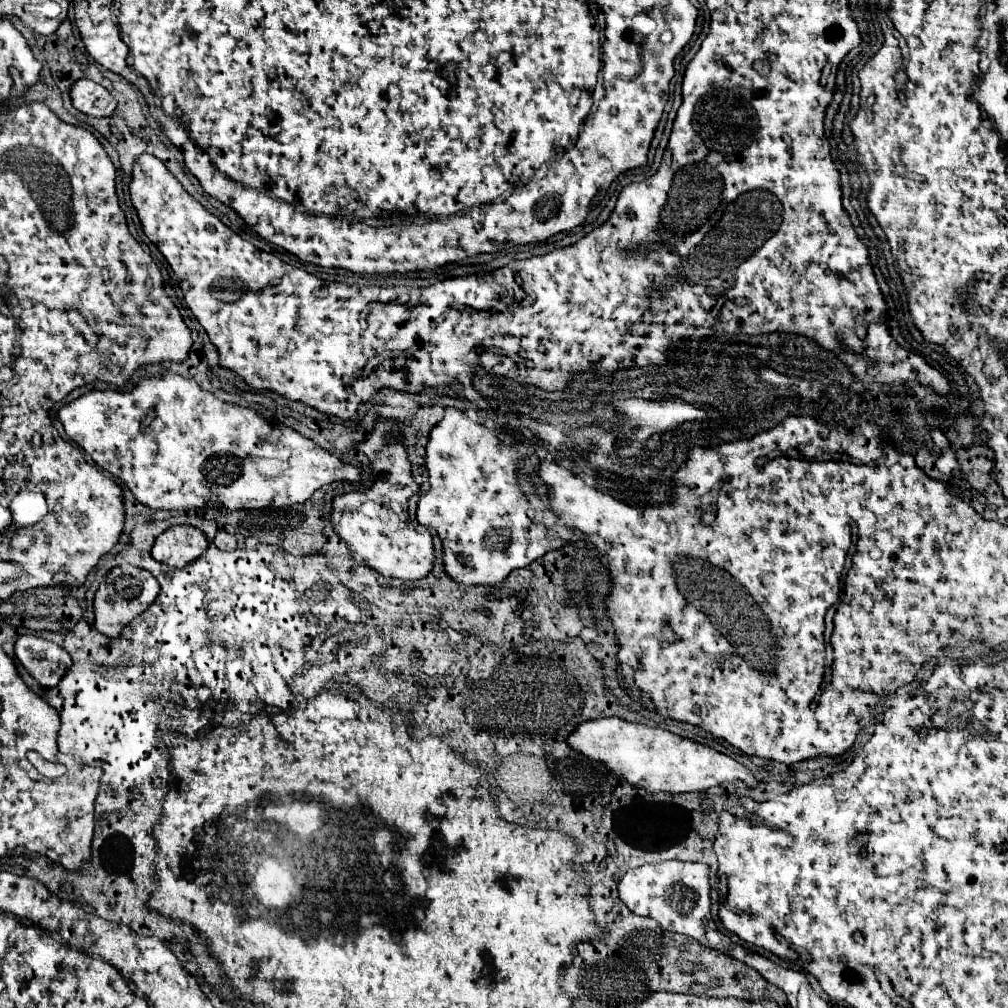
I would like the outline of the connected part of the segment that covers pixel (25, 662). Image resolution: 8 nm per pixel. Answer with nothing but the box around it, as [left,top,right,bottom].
[14,636,72,688]

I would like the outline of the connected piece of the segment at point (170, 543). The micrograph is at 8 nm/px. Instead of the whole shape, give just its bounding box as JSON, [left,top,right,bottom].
[152,526,208,568]

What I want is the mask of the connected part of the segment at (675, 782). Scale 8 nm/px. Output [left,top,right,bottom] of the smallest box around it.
[568,716,758,792]

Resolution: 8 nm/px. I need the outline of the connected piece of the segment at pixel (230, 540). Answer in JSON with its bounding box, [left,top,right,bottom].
[214,532,236,550]

